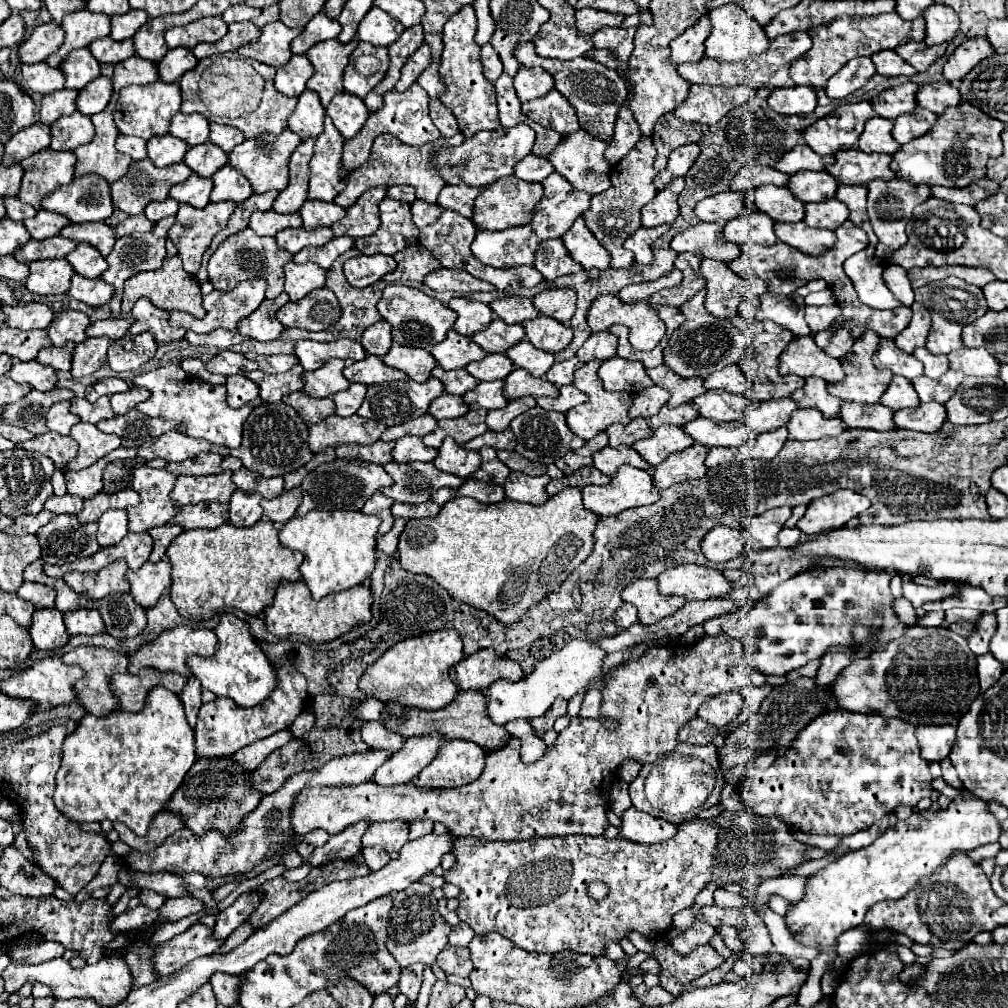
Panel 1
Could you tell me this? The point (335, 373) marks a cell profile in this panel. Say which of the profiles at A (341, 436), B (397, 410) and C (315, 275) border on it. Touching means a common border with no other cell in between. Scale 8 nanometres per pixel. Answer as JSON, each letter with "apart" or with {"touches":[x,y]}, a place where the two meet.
{"A":"apart","B":"apart","C":"apart"}

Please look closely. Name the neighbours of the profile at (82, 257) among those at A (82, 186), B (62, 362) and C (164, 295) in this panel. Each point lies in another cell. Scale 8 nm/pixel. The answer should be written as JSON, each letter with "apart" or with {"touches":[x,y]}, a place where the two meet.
{"A":"apart","B":"apart","C":"apart"}

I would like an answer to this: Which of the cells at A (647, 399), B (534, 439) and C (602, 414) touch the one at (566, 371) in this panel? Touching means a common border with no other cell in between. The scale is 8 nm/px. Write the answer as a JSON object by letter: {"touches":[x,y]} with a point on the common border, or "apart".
{"A":"apart","B":"apart","C":{"touches":[575,372]}}

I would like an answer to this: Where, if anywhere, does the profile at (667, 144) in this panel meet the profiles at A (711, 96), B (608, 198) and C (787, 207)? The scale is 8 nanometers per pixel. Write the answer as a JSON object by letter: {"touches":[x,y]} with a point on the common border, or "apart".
{"A":{"touches":[687,121]},"B":{"touches":[656,153]},"C":"apart"}

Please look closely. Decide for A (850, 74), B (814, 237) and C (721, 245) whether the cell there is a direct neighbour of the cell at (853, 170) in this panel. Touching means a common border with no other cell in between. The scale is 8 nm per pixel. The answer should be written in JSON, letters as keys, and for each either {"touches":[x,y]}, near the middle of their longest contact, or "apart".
{"A":"apart","B":"apart","C":"apart"}

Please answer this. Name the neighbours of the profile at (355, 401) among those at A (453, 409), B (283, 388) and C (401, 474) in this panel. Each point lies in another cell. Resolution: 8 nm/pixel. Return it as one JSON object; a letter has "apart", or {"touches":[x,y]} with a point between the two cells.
{"A":"apart","B":"apart","C":"apart"}

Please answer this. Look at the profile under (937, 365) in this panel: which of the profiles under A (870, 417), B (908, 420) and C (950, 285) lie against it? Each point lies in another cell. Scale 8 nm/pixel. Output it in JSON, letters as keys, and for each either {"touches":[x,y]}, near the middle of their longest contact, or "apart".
{"A":"apart","B":"apart","C":{"touches":[933,352]}}

